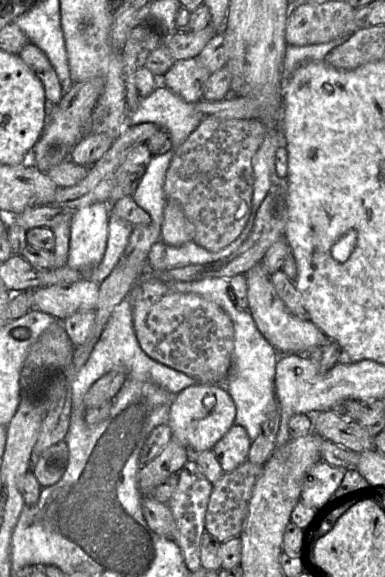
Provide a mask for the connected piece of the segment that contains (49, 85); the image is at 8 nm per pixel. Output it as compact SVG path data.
M30 42L23 47L18 55L41 80L46 100L57 105L61 101L64 91L58 75L45 52Z

